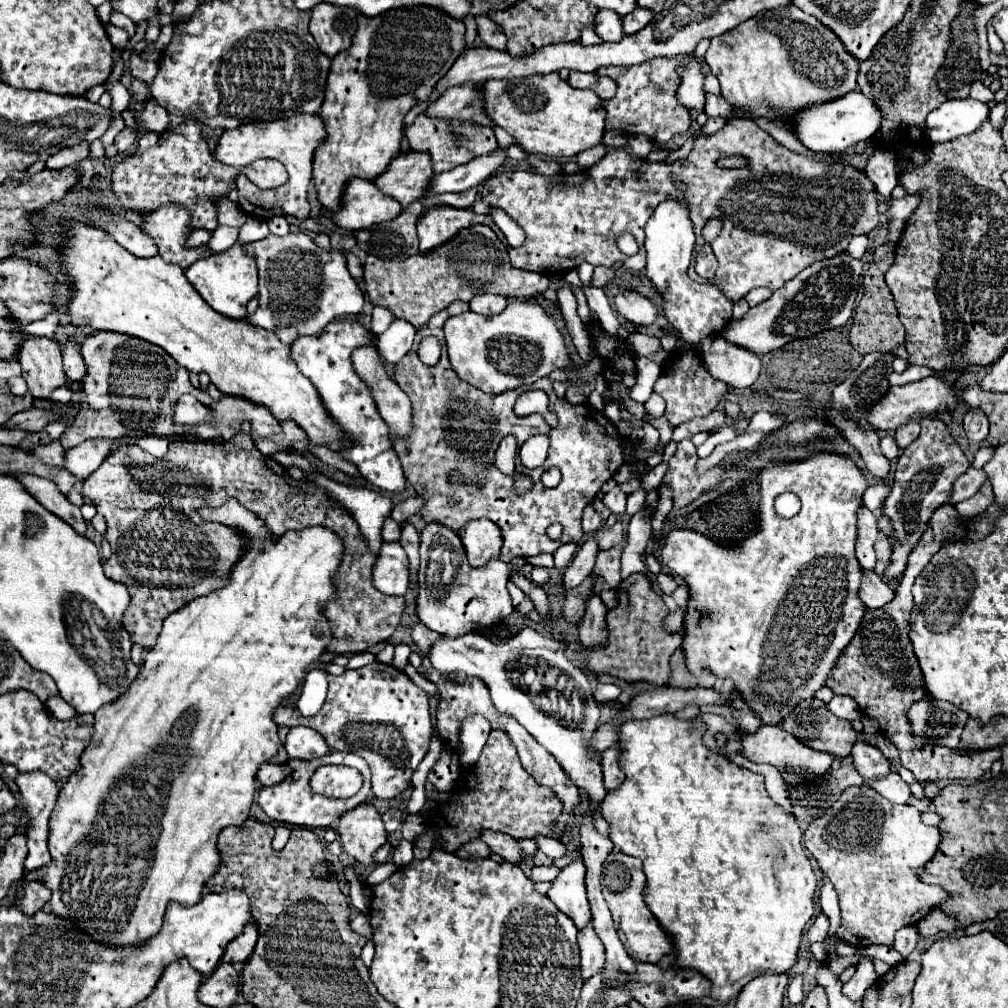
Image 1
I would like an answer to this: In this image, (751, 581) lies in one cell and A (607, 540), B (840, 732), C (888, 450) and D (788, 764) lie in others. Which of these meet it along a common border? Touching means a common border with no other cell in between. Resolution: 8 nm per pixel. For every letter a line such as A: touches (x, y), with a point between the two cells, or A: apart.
A: apart
B: touches (794, 707)
C: apart
D: touches (770, 724)

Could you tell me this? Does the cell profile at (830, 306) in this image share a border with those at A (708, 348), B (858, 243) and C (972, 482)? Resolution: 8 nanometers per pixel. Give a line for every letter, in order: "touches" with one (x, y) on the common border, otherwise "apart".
A: touches (738, 346)
B: touches (853, 257)
C: apart

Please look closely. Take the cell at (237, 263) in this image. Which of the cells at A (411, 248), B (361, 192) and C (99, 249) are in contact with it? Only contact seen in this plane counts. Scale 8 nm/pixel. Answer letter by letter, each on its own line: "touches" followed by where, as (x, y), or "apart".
A: apart
B: apart
C: touches (206, 302)

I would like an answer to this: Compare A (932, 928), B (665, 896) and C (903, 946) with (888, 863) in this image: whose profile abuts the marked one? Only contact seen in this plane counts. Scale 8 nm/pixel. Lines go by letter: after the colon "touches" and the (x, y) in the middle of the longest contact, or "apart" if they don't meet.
A: touches (925, 915)
B: touches (808, 852)
C: touches (898, 930)

